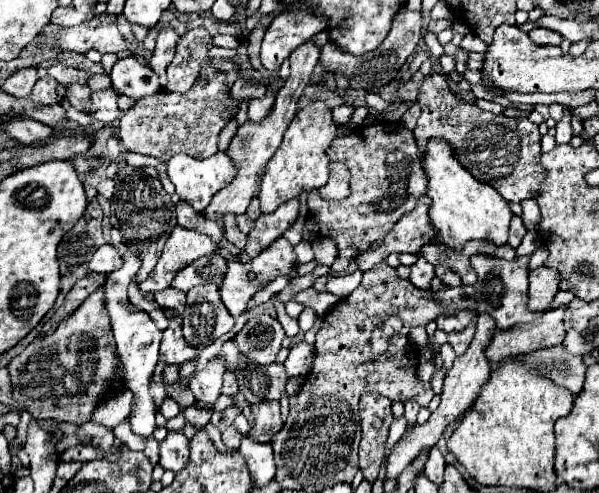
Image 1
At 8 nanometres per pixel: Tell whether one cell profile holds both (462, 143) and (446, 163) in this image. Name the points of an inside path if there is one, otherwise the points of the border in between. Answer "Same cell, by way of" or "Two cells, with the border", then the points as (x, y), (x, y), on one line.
Two cells, with the border (421, 157), (425, 156), (426, 144), (430, 140), (442, 139), (451, 144), (457, 161), (466, 170), (469, 170), (469, 173), (477, 181), (482, 183)

